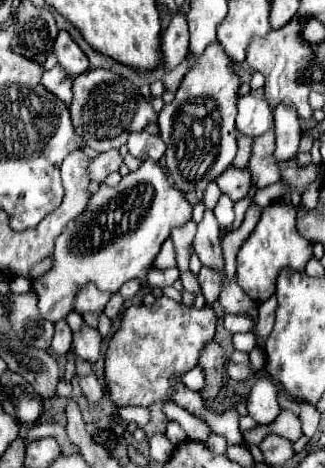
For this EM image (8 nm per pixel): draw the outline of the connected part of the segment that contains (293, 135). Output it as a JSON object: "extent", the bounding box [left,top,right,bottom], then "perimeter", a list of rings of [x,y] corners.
{"extent":[273,105,301,161],"perimeter":[[[287,105],[275,107],[273,117],[275,117],[275,159],[277,161],[295,159],[301,139],[301,125],[295,109]]]}

